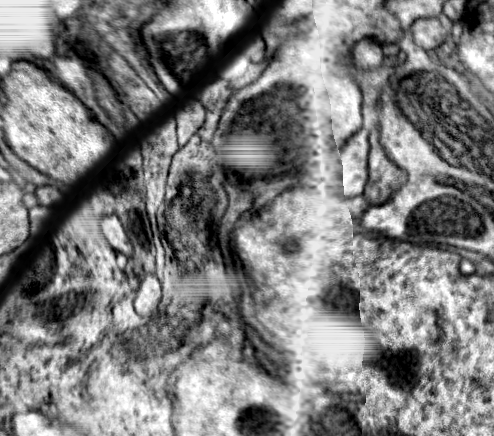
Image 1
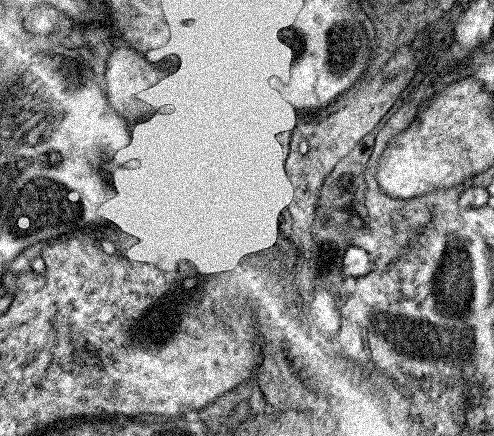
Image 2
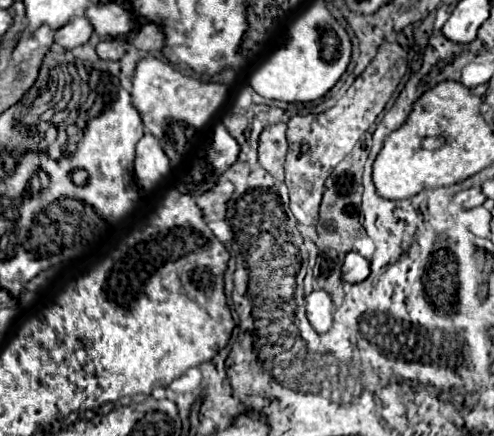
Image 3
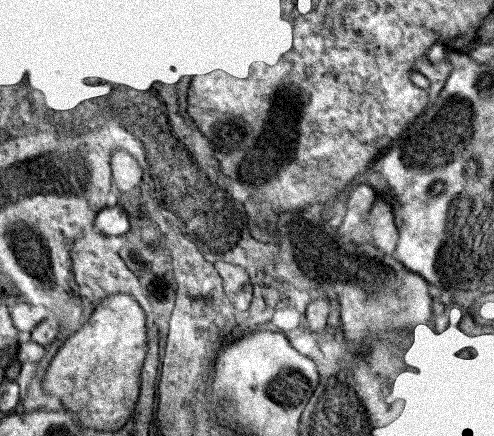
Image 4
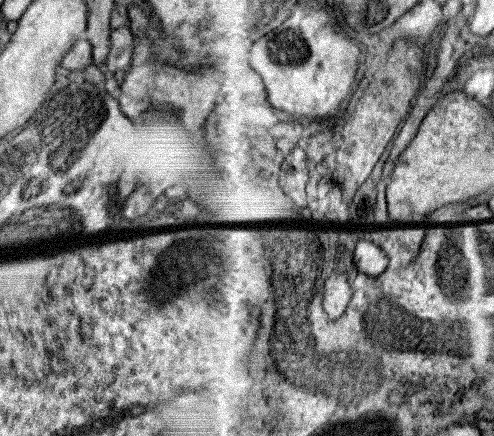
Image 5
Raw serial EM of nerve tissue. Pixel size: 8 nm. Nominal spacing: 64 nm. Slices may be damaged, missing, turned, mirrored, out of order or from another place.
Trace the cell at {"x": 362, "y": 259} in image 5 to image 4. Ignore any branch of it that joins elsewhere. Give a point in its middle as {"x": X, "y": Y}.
{"x": 112, "y": 221}

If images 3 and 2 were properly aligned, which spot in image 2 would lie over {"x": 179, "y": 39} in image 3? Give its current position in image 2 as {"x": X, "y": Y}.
{"x": 151, "y": 25}

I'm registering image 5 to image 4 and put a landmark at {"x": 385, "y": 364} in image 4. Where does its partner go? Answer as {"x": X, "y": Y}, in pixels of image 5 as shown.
{"x": 190, "y": 48}

